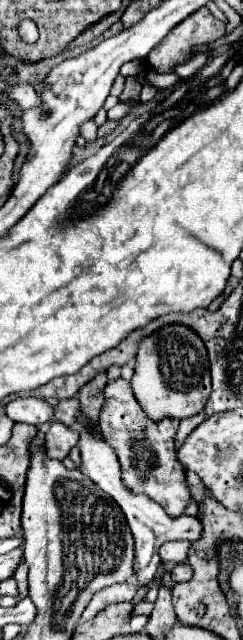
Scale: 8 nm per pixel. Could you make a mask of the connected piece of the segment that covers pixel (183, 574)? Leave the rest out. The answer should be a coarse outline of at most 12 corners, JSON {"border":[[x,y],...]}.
{"border":[[183,563],[171,571],[175,583],[189,581],[193,577],[191,565]]}

